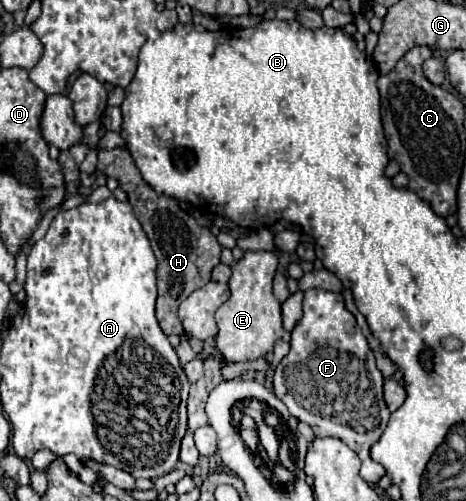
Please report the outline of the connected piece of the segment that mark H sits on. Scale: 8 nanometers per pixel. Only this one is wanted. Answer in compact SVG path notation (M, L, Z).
M118 147L112 151L100 151L98 153L98 169L104 175L114 175L120 183L122 189L128 191L130 195L130 205L134 205L134 213L150 239L150 245L154 249L158 269L158 301L156 301L156 319L160 323L160 329L166 335L182 335L182 323L176 315L178 305L198 287L206 285L210 281L210 273L214 265L220 263L220 243L216 237L206 229L196 223L196 219L188 213L182 211L178 201L174 197L166 197L160 193L154 193L154 189L142 179L132 155Z

